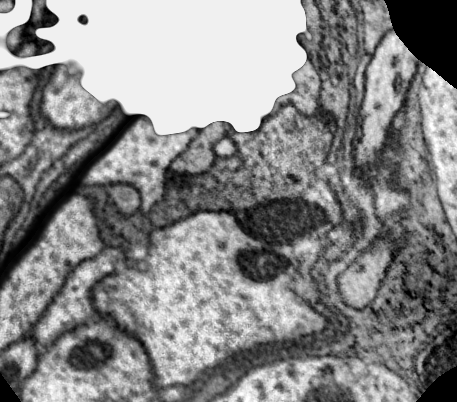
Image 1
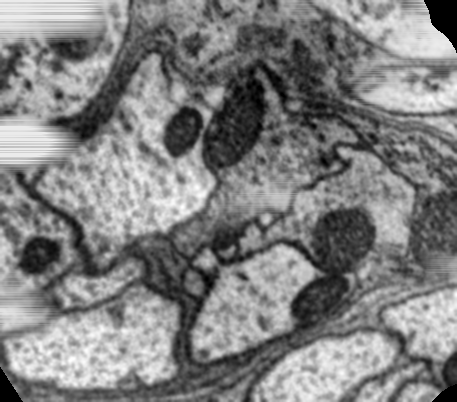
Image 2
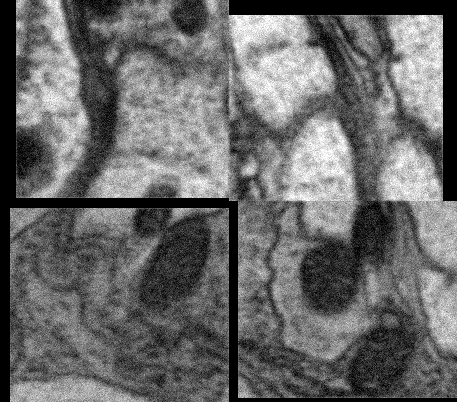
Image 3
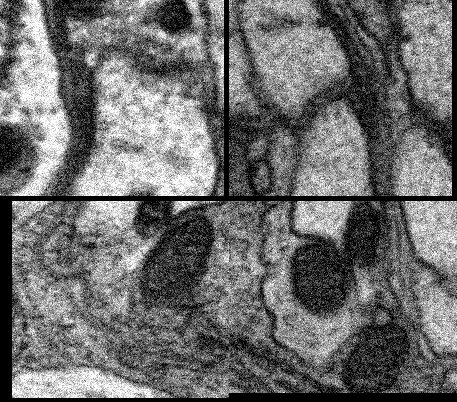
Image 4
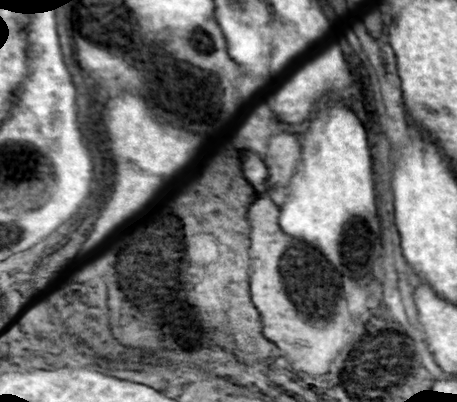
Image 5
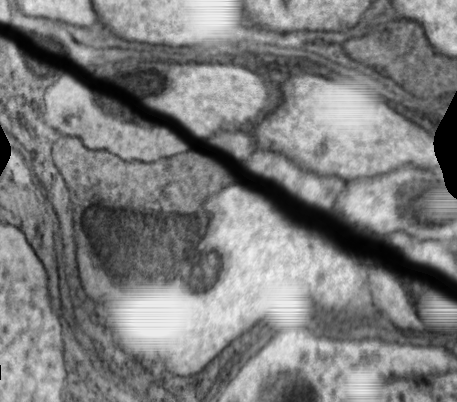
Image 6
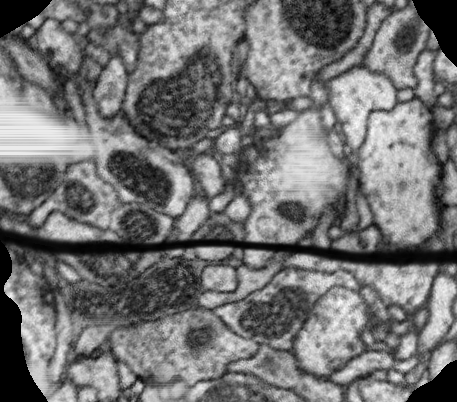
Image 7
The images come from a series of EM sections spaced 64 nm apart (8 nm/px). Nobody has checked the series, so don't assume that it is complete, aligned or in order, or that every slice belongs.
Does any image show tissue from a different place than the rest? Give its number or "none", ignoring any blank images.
7

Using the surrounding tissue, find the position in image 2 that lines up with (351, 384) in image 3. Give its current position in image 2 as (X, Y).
(447, 194)

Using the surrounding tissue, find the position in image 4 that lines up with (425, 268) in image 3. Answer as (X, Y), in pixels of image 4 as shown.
(416, 264)

